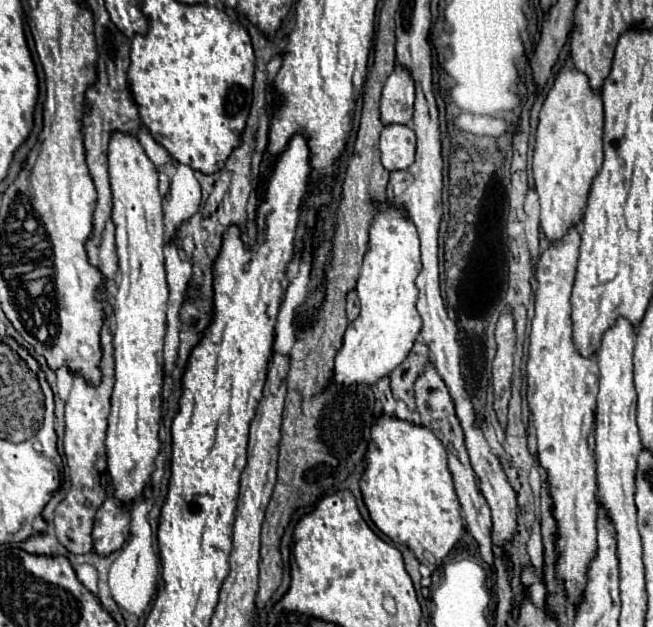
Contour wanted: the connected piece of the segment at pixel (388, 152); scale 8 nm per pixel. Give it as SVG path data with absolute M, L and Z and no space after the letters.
M386 126L380 134L382 166L390 170L404 170L414 160L416 136L408 126Z

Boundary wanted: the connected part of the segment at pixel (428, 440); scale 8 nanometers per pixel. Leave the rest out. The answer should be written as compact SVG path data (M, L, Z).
M380 414L372 424L374 442L364 456L360 490L372 522L396 544L408 546L418 562L430 570L440 568L448 552L464 534L458 496L448 470L444 444L428 430L390 414Z

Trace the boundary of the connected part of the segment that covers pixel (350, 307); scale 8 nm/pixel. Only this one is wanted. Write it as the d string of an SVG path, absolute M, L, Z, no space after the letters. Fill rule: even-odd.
M350 290L346 294L346 312L348 312L348 320L354 320L358 316L358 310L360 310L360 304L358 304L358 296L356 296L356 290Z

